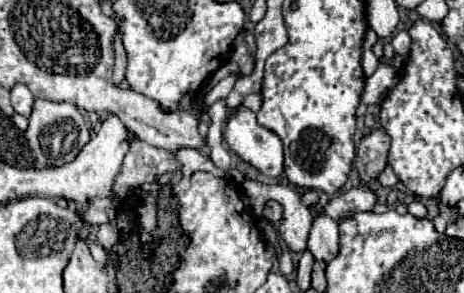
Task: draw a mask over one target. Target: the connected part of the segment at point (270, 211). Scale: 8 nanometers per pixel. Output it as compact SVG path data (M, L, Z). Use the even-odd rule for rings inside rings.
M268 201L266 207L264 207L264 219L272 221L272 223L278 223L282 219L282 207L280 207L280 203Z

